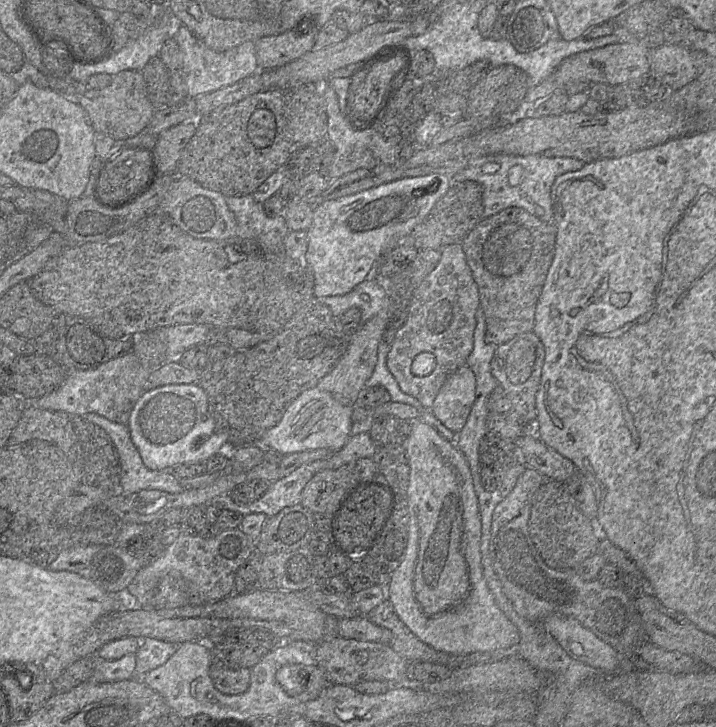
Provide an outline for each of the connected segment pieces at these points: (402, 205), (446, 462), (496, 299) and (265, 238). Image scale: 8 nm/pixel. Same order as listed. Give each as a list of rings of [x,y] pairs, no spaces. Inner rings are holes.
[[[431,173],[381,184],[315,206],[303,257],[313,275],[315,297],[344,295],[363,282],[378,256],[403,242],[451,184],[451,176]]]
[[[420,418],[407,421],[410,421],[411,433],[402,444],[410,465],[404,497],[409,510],[408,543],[403,561],[391,574],[387,599],[407,628],[437,651],[462,655],[516,647],[519,631],[496,604],[484,577],[480,512],[469,465],[455,442],[442,437]]]
[[[511,207],[483,218],[461,242],[485,315],[487,343],[500,346],[518,334],[533,331],[536,306],[556,251],[556,236],[553,221],[543,222],[522,208]]]
[[[252,195],[226,197],[226,203],[236,218],[237,237],[256,241],[264,253],[285,253],[284,238],[290,230],[284,215],[268,216]]]

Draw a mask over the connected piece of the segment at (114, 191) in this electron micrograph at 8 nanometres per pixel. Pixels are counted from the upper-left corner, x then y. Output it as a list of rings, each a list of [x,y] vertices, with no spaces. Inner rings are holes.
[[[126,150],[106,167],[100,176],[96,194],[106,205],[123,205],[148,180],[149,156],[145,151]]]

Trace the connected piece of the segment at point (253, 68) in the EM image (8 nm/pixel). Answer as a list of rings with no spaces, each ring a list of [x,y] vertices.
[[[186,26],[180,27],[174,39],[182,53],[184,82],[189,97],[197,97],[233,85],[259,71],[255,41],[247,41],[230,50],[216,52],[200,41]]]

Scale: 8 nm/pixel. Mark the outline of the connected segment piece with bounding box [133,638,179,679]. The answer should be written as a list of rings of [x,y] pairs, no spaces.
[[[138,638],[136,655],[136,667],[134,670],[134,677],[142,679],[142,677],[149,671],[163,665],[178,649],[179,644],[151,639]]]

